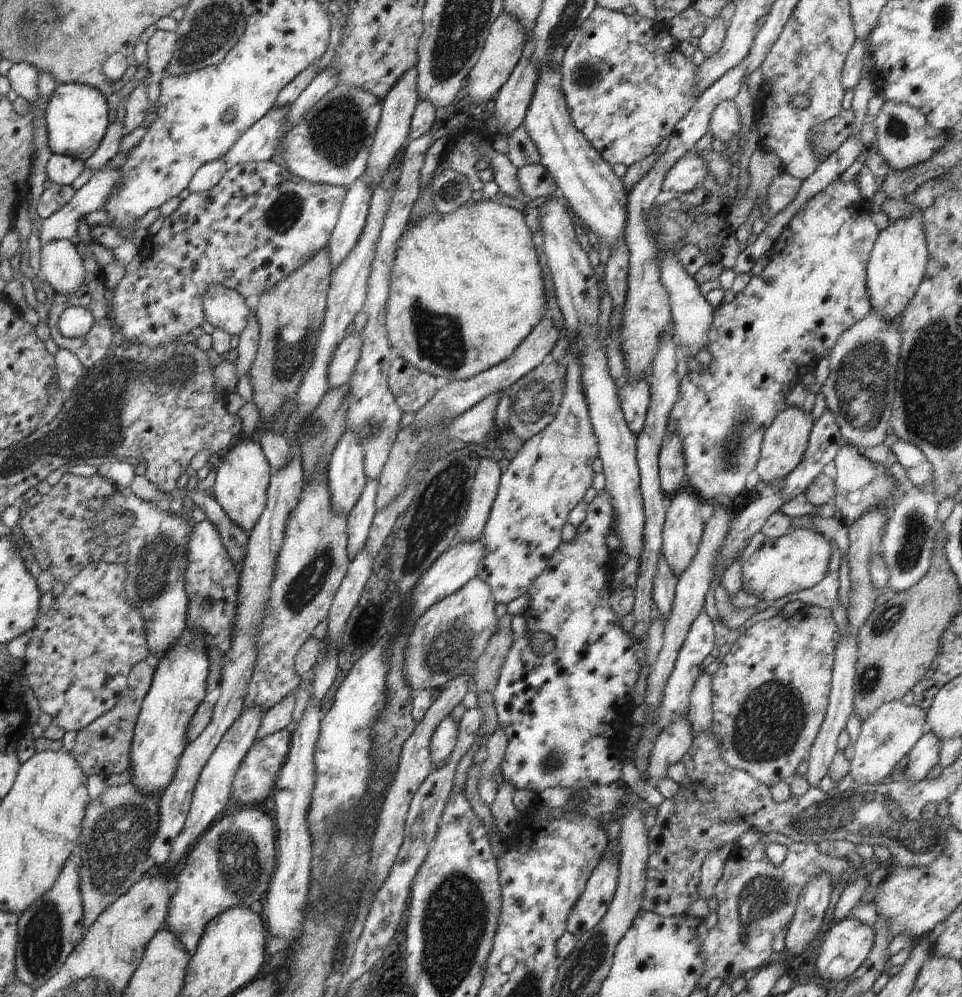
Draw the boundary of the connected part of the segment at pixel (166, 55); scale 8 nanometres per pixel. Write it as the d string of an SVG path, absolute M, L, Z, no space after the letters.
M156 30L156 33L147 43L146 66L154 78L165 74L168 64L174 58L176 34L168 31Z

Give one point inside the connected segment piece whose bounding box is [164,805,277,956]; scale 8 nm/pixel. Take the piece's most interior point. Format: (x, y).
(232, 864)

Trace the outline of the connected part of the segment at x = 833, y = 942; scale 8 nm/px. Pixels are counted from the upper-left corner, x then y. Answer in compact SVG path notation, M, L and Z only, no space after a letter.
M850 916L832 926L823 936L814 960L815 974L827 981L842 981L852 976L868 958L875 940L874 928Z

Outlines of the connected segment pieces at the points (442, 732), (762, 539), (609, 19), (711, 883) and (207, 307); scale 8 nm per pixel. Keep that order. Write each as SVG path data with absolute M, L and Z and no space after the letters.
M449 715L440 722L440 725L435 729L431 739L429 750L433 769L438 768L450 758L452 752L454 752L457 741L457 724L454 718Z
M794 529L788 535L781 538L767 538L762 534L754 534L748 547L741 553L740 562L742 562L742 587L748 590L750 594L756 594L761 600L769 603L786 597L789 594L798 593L820 584L826 578L829 570L830 559L832 556L832 547L830 540L818 532L810 529Z
M596 6L590 17L578 28L578 33L574 36L570 46L567 47L564 54L560 73L562 74L561 86L562 93L566 100L566 106L570 112L570 117L576 129L588 140L588 143L602 156L602 159L611 167L615 164L624 164L630 167L651 156L656 152L656 148L662 144L662 141L672 132L676 124L690 112L690 108L698 102L700 94L698 94L698 86L696 86L696 76L698 76L699 66L693 63L692 57L686 57L680 50L681 43L672 38L670 26L664 22L655 22L652 18L640 16L636 11L632 16L626 16L621 11L609 10L602 6Z
M724 844L706 854L701 867L701 882L698 886L698 894L703 900L708 901L714 895L714 890L723 876L726 860L734 846L735 844Z
M212 284L206 288L202 298L205 320L213 327L222 328L236 336L246 328L250 310L236 290Z

